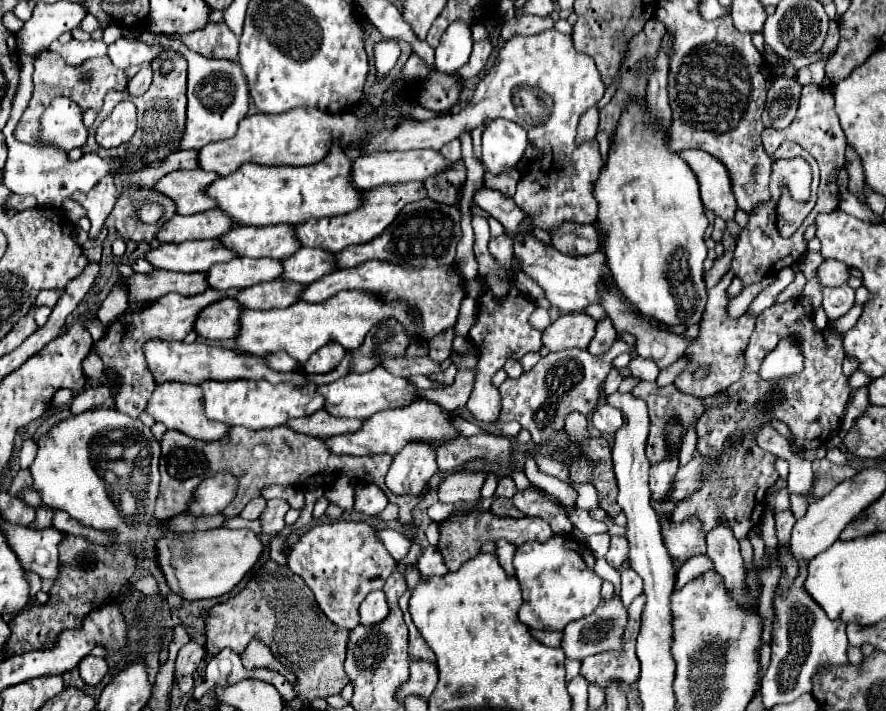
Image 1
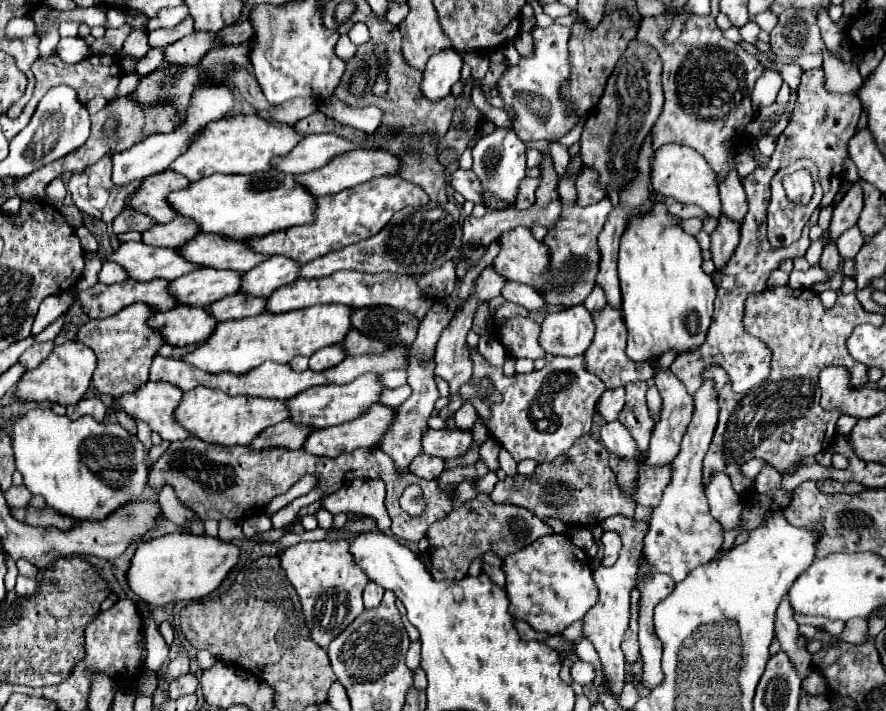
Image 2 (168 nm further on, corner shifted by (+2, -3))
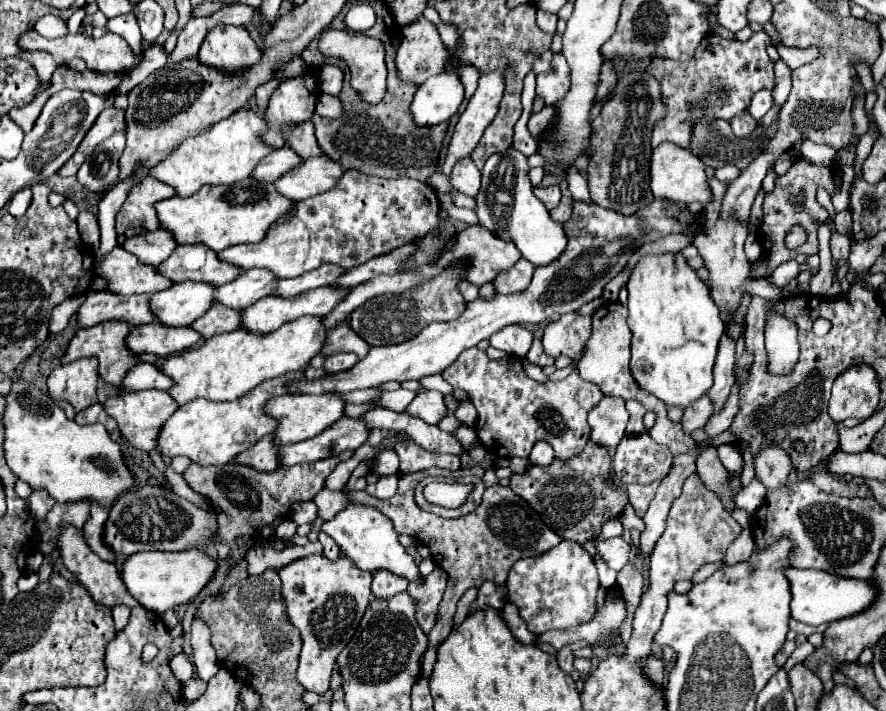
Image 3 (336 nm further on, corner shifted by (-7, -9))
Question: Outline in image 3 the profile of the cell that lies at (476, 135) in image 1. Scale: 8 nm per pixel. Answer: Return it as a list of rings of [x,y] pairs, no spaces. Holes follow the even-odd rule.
[[[423,15],[403,27],[403,41],[395,57],[401,79],[421,85],[431,75],[443,73],[449,63],[447,59],[449,51],[445,49],[437,27]]]

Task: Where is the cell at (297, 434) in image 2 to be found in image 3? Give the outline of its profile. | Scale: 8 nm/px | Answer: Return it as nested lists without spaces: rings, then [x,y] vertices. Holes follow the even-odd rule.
[[[265,435],[251,449],[239,453],[235,461],[255,467],[257,471],[275,471],[279,467],[279,445],[271,435]]]

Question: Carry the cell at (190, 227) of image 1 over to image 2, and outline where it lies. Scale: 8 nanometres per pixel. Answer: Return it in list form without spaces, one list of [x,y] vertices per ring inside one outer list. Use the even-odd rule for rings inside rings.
[[[176,215],[174,221],[170,221],[170,223],[154,225],[150,229],[146,229],[146,233],[142,233],[142,243],[154,245],[154,247],[156,247],[156,243],[170,243],[170,245],[158,245],[158,247],[178,249],[186,241],[190,241],[190,237],[194,237],[196,233],[198,233],[198,225],[194,225],[194,221],[190,221],[188,217]]]

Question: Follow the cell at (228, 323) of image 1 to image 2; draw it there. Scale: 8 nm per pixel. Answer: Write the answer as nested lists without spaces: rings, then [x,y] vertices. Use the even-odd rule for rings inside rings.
[[[178,305],[176,309],[150,317],[148,325],[160,331],[164,343],[184,347],[206,341],[206,337],[210,337],[216,327],[216,319],[208,313],[206,307]]]

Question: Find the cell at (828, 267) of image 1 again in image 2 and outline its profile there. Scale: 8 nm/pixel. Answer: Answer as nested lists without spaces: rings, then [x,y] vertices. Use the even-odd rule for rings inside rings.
[[[826,243],[824,251],[822,251],[822,259],[820,259],[820,267],[826,269],[826,271],[836,271],[838,269],[838,263],[840,263],[840,255],[838,255],[838,249],[836,249],[836,243]]]

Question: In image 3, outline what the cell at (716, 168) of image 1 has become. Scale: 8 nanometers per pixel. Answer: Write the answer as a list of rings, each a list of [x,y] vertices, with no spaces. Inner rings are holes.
[[[661,143],[659,147],[653,149],[651,155],[651,191],[659,199],[667,201],[677,201],[677,203],[711,203],[713,201],[713,191],[707,185],[707,173],[705,173],[705,163],[693,155],[689,149],[683,149],[675,143]]]

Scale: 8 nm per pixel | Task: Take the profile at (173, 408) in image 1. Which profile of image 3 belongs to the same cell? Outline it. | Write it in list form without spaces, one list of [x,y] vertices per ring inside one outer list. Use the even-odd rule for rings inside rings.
[[[151,389],[151,391],[135,391],[135,393],[127,393],[127,395],[115,395],[115,397],[109,397],[105,403],[103,403],[105,411],[117,421],[119,429],[121,429],[121,435],[137,449],[143,449],[143,451],[151,451],[157,447],[159,443],[159,431],[163,427],[163,423],[177,411],[177,401],[171,399],[171,395],[167,391],[157,391],[157,389]]]

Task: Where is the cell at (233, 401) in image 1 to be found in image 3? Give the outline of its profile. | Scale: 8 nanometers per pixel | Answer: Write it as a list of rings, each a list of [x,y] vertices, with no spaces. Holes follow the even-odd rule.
[[[291,371],[283,375],[283,379],[271,379],[267,383],[261,383],[259,387],[255,387],[255,391],[243,395],[243,399],[237,399],[235,403],[193,399],[181,405],[163,425],[163,431],[159,435],[159,451],[169,457],[187,455],[191,461],[201,465],[225,465],[233,461],[239,453],[255,445],[263,435],[269,435],[277,429],[279,421],[265,413],[267,401],[285,393],[283,383],[304,378],[304,371]]]

